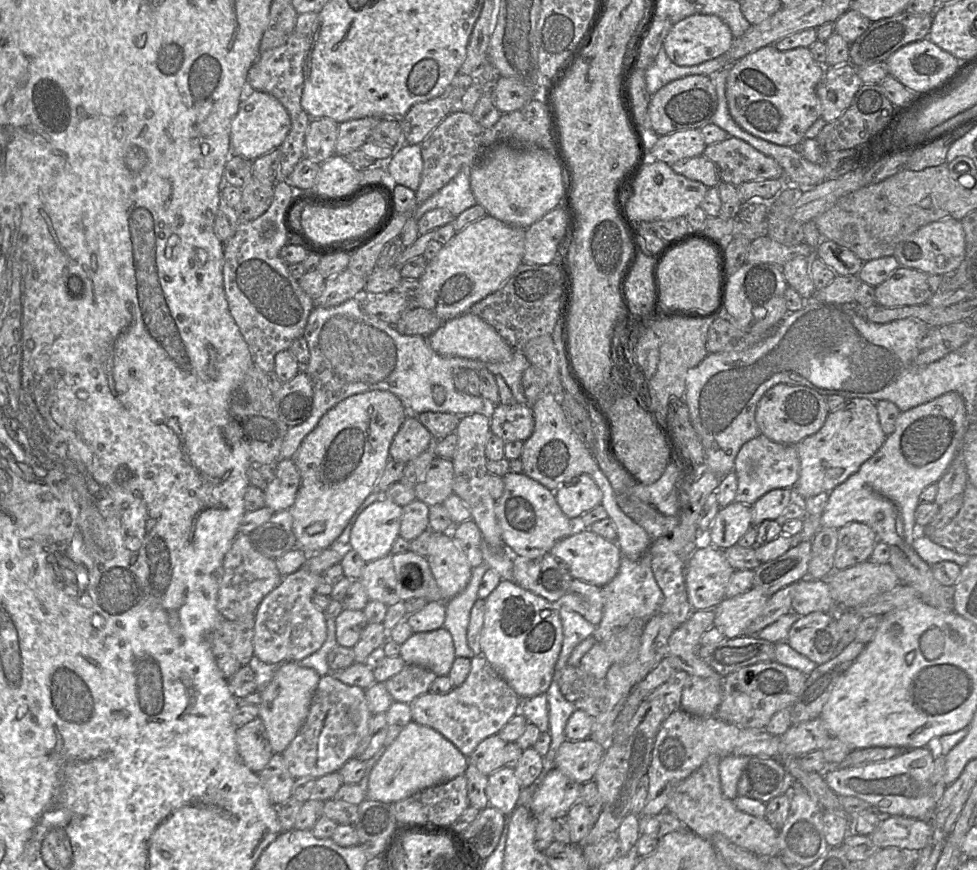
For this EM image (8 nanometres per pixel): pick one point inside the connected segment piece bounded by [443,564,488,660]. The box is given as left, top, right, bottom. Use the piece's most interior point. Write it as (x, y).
(458, 609)

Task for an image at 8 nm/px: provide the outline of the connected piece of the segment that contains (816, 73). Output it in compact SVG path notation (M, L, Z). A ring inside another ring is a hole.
M768 45L752 52L728 67L726 98L734 121L748 133L768 142L798 147L806 131L821 117L816 87L825 66L816 62L810 48L787 51Z

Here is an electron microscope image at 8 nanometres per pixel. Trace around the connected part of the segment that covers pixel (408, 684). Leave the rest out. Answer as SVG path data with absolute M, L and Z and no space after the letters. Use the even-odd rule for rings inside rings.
M405 665L398 674L385 682L385 686L394 702L410 704L417 697L429 692L437 677L425 667Z

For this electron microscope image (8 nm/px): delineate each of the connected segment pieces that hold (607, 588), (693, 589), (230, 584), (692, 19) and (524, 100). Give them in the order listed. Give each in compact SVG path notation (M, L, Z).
M647 552L637 560L622 557L617 574L602 587L602 590L605 598L603 616L593 634L597 643L606 641L616 629L626 626L633 619L647 621L659 611L664 600L664 595L653 575Z
M712 545L697 547L685 572L687 597L694 611L714 609L725 598L733 572L723 550Z
M238 534L223 560L222 578L218 591L218 610L221 617L229 621L237 621L245 616L256 615L261 601L282 578L275 559L258 552L253 547L249 535Z
M694 14L675 23L663 42L668 58L678 66L694 66L726 55L733 35L729 26L718 16Z
M499 77L492 101L501 113L509 113L521 109L533 99L533 92L521 81L511 77Z

